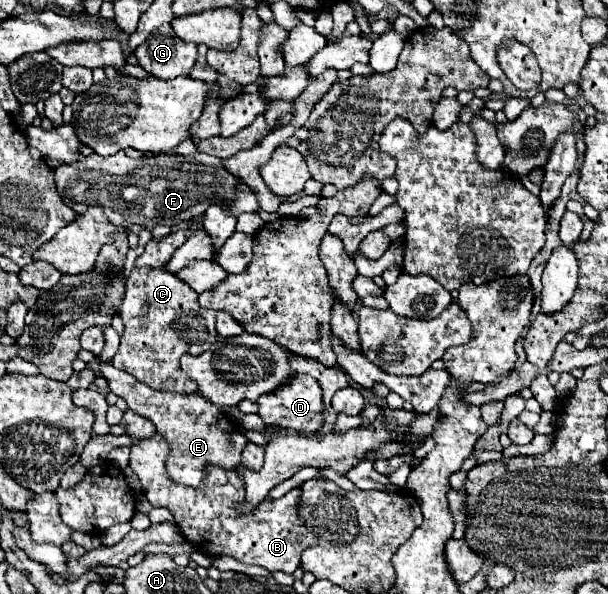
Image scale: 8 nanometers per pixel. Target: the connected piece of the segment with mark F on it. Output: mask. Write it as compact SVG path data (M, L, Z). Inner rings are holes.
M120 150L112 156L92 154L80 162L62 164L54 172L62 200L74 208L76 214L86 212L88 206L110 206L118 210L114 212L114 222L130 220L130 230L134 234L140 234L144 228L152 230L158 224L176 228L196 214L206 212L212 204L226 206L226 212L232 216L244 212L258 214L260 210L256 192L244 180L230 170L224 170L220 158L200 152L190 156L164 152L160 156L142 156L140 160L134 160Z

